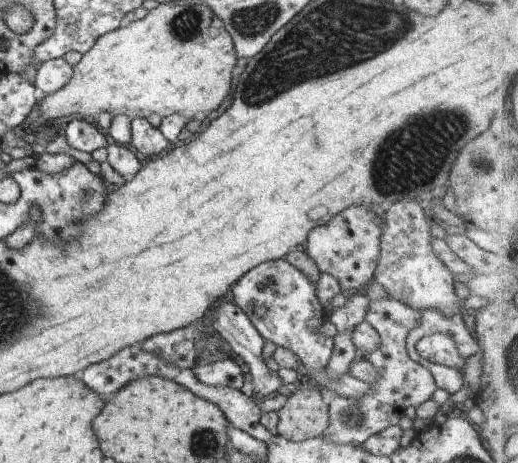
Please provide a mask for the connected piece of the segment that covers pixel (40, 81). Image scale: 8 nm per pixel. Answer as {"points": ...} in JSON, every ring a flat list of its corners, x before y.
{"points":[[63,57,51,59,37,67,33,84,45,94,53,94,65,86,73,71,73,66]]}

